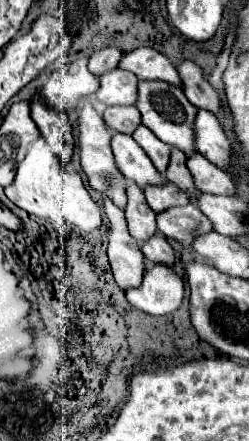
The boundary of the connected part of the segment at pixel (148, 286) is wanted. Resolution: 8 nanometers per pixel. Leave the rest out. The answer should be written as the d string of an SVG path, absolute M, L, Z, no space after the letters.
M156 263L144 273L140 287L126 289L126 299L132 307L148 315L168 315L182 303L184 283L168 265Z

